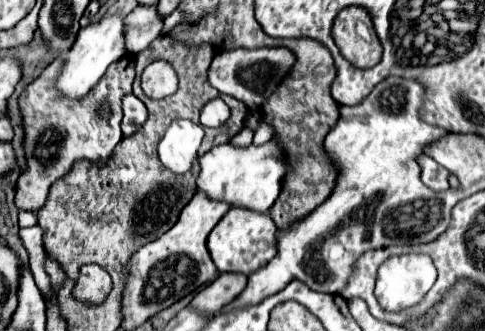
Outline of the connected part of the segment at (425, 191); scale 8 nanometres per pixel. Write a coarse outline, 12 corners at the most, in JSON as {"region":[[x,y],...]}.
{"region":[[384,78],[340,106],[332,194],[220,312],[302,280],[340,292],[354,260],[432,242],[462,196],[416,158],[446,130],[424,88]]}

